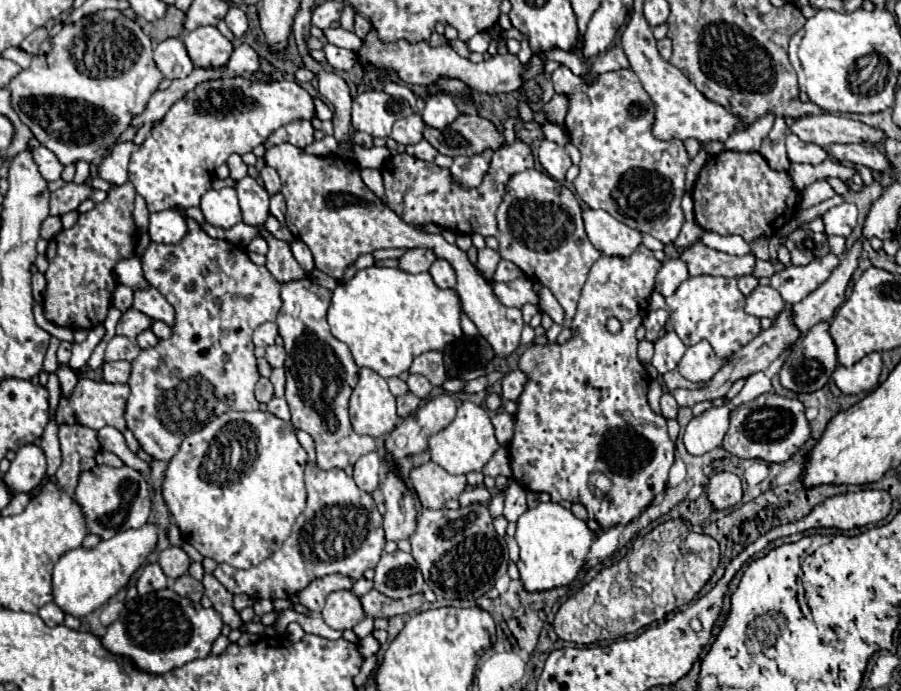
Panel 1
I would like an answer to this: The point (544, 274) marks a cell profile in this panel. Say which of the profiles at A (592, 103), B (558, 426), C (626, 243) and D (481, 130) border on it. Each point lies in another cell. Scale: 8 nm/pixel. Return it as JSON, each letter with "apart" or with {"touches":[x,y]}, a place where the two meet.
{"A":{"touches":[574,192]},"B":{"touches":[581,289]},"C":{"touches":[587,234]},"D":"apart"}

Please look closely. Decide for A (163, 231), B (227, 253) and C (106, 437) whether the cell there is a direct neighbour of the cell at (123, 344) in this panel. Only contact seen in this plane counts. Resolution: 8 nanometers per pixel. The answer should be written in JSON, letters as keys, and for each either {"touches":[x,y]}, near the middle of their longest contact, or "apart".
{"A":"apart","B":{"touches":[137,356]},"C":"apart"}

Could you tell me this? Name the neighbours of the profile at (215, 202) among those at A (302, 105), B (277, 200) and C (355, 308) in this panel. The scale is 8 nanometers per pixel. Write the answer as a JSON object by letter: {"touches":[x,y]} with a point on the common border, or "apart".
{"A":{"touches":[203,195]},"B":"apart","C":"apart"}

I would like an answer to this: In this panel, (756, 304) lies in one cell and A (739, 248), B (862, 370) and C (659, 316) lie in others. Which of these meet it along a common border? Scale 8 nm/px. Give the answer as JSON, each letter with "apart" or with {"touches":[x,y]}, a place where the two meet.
{"A":"apart","B":"apart","C":"apart"}

